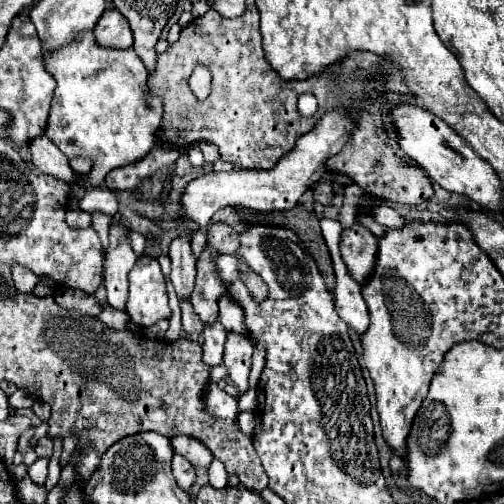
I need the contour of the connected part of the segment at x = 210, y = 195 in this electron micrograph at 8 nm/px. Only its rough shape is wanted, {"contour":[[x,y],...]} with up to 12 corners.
{"contour":[[327,113],[269,171],[205,173],[179,197],[202,228],[227,207],[293,209],[353,121]]}

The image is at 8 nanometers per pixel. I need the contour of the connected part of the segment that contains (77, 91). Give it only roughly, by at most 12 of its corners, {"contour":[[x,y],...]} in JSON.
{"contour":[[93,33],[47,55],[45,135],[99,187],[153,149],[163,101]]}

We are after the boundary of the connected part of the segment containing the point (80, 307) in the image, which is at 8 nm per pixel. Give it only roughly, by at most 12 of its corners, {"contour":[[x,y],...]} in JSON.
{"contour":[[75,289],[57,291],[63,309],[85,315],[101,313],[95,295]]}

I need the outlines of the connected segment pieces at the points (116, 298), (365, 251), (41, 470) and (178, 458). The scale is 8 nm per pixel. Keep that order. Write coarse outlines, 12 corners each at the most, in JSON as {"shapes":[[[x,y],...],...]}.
{"shapes":[[[123,223],[109,229],[105,261],[107,301],[127,311],[127,273],[137,255],[123,239]],[[353,223],[341,233],[341,257],[361,283],[373,269],[367,227]],[[39,458],[27,469],[39,485],[46,482],[49,459]],[[173,455],[171,471],[185,491],[195,481],[195,469],[183,455]]]}

